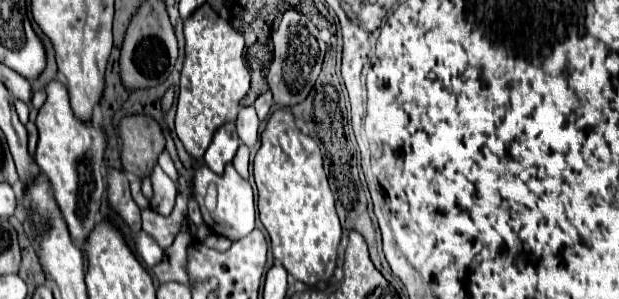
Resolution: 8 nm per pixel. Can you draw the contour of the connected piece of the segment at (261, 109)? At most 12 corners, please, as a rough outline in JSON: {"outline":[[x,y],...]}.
{"outline":[[271,92],[259,94],[253,106],[265,120],[273,106]]}

